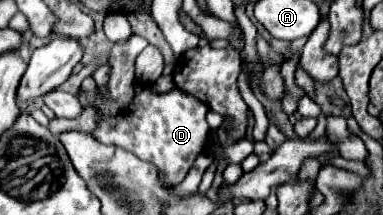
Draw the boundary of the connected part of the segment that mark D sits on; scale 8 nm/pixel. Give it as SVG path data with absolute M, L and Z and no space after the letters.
M131 36L127 42L113 44L109 54L111 74L105 84L105 92L97 86L95 100L89 100L83 88L79 90L79 102L83 108L93 108L99 116L97 128L91 132L95 140L107 146L121 146L133 152L137 158L151 162L165 186L173 188L187 176L195 158L205 152L209 138L209 124L205 120L207 106L179 88L171 88L165 94L157 94L151 84L143 84L135 78L135 58L149 42L141 36Z

